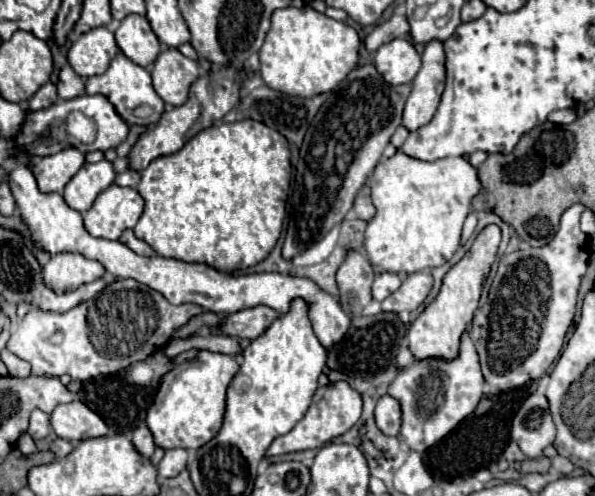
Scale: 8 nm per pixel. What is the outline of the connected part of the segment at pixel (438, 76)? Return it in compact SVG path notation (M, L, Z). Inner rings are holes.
M430 41L422 53L422 67L412 81L412 91L406 99L402 125L408 131L430 123L444 91L444 49L440 41Z

